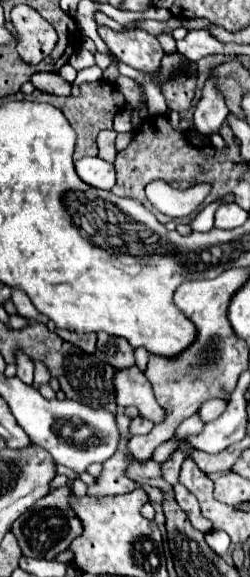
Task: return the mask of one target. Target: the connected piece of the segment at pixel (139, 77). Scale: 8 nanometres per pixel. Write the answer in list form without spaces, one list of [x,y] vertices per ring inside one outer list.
[[[102,47],[102,49],[98,49],[98,51],[108,53],[108,55],[110,55],[112,65],[116,65],[116,67],[118,67],[118,71],[120,71],[122,75],[128,75],[128,77],[132,77],[134,81],[138,81],[138,83],[142,83],[142,85],[144,85],[146,95],[148,95],[148,115],[150,115],[150,117],[166,115],[166,113],[168,113],[168,107],[166,107],[164,97],[162,97],[162,93],[160,93],[160,87],[156,87],[156,85],[152,83],[152,79],[150,79],[146,73],[140,73],[140,71],[136,71],[136,69],[128,67],[126,63],[118,61],[118,59],[108,51],[108,47]]]

